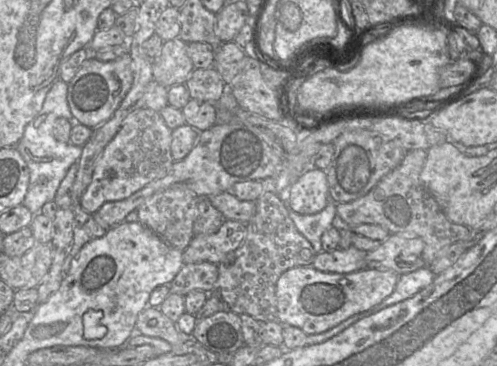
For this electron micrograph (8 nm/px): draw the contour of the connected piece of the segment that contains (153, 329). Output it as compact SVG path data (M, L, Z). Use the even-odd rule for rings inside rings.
M147 306L137 317L136 331L149 337L161 338L171 344L172 348L188 340L186 335L178 330L175 322L166 317L159 308Z

